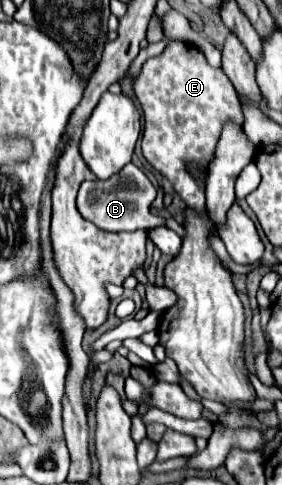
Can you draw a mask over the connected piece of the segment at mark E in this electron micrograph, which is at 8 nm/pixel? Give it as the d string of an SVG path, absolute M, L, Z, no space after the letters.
M173 40L165 46L165 50L159 56L149 58L139 76L133 82L133 90L137 96L137 102L141 104L143 110L143 136L141 136L141 150L145 160L157 170L161 172L175 188L175 192L185 200L187 206L191 206L197 212L205 210L205 188L201 188L191 174L187 172L187 164L189 162L197 162L203 168L209 166L209 162L213 160L213 150L217 144L217 138L221 134L223 122L233 120L233 122L243 122L243 114L241 114L241 106L237 100L237 92L233 88L233 84L229 84L229 78L223 74L223 70L211 68L203 56L201 50L197 50L191 44Z

